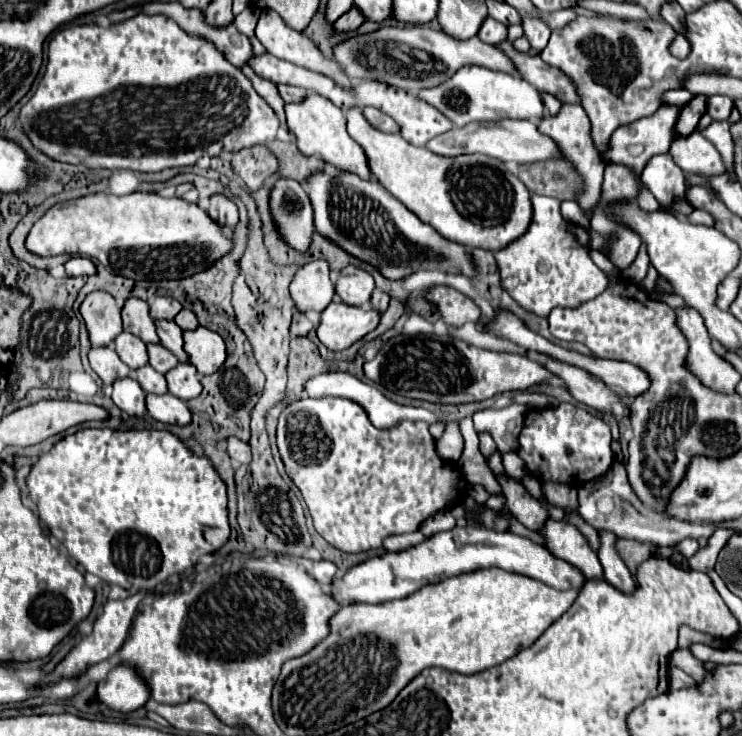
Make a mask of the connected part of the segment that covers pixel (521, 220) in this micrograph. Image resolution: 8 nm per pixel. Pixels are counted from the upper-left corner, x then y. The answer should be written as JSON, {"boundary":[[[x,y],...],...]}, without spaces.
{"boundary":[[[350,107],[346,119],[348,133],[364,149],[372,175],[446,239],[498,251],[526,233],[532,221],[530,193],[500,159],[488,155],[442,157],[426,147],[414,147],[402,135],[388,135],[372,127],[360,107]]]}

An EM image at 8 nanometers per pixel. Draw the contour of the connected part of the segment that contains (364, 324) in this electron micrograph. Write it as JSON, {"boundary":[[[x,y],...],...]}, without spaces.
{"boundary":[[[334,299],[322,311],[316,333],[322,345],[326,345],[330,351],[342,351],[360,341],[372,329],[376,329],[378,321],[380,321],[378,311],[370,307],[350,307]]]}

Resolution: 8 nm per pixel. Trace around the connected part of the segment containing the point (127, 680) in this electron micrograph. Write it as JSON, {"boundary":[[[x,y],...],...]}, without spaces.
{"boundary":[[[116,665],[110,669],[108,677],[96,687],[96,701],[108,709],[130,713],[140,709],[150,699],[150,689],[146,681],[126,665]]]}

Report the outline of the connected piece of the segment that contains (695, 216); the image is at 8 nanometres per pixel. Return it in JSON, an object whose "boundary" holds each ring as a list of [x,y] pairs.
{"boundary":[[[694,209],[694,211],[688,215],[688,221],[694,223],[694,225],[708,225],[708,227],[714,227],[714,225],[716,225],[714,217],[712,217],[708,211],[700,211],[700,209]]]}

